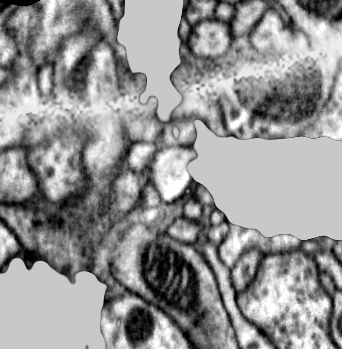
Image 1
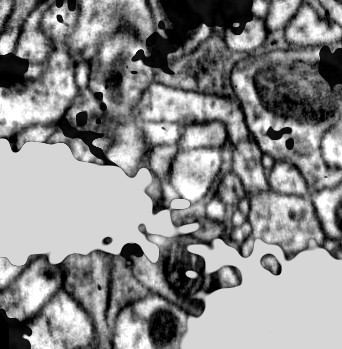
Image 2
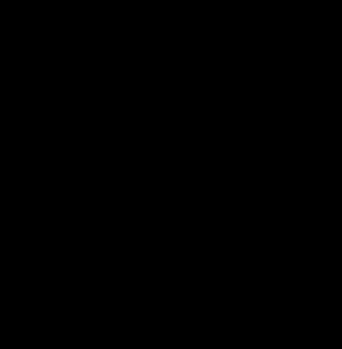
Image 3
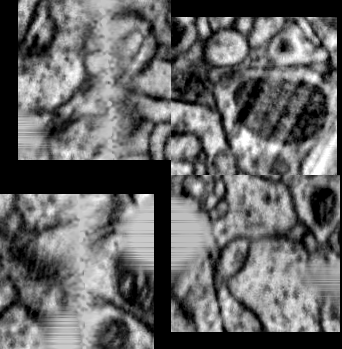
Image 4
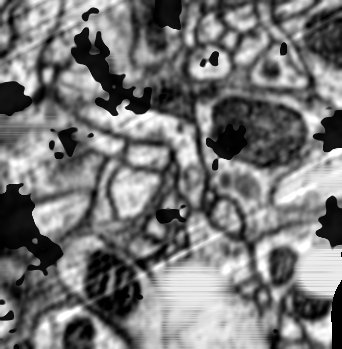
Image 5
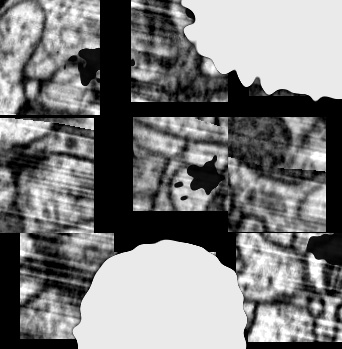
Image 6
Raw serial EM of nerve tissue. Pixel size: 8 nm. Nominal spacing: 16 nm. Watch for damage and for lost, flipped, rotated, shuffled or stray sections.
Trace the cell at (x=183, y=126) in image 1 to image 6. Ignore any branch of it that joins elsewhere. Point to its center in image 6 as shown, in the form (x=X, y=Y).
(x=199, y=155)

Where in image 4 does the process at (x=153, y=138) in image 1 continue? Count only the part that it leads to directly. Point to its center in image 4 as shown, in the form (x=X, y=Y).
(x=157, y=110)

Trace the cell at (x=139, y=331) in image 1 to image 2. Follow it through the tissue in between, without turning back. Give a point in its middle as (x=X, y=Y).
(x=156, y=340)

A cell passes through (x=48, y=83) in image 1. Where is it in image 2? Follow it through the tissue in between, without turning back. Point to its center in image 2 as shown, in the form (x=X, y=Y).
(x=81, y=74)

